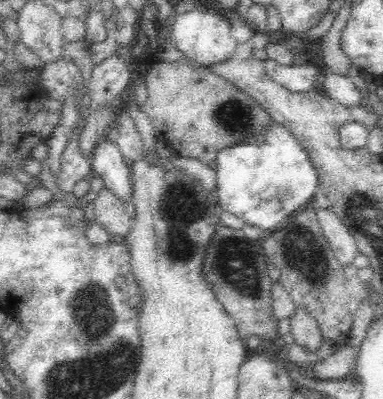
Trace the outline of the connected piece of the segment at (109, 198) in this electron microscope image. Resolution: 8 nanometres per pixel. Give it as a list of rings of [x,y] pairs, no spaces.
[[[102,189],[93,203],[96,224],[108,231],[108,234],[126,236],[134,226],[134,220],[126,213],[124,202],[109,190]]]

